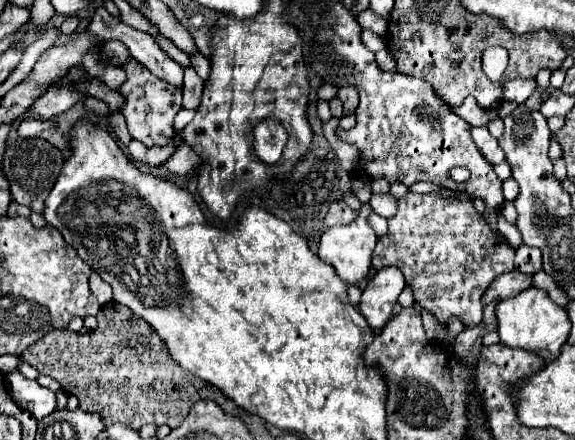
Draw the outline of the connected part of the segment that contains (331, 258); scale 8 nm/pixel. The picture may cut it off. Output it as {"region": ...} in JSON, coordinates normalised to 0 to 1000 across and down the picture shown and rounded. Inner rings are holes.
{"region":[[[633,461],[630,475],[624,482],[624,495],[603,514],[579,514],[579,518],[569,518],[558,536],[558,550],[555,550],[555,568],[551,568],[551,582],[576,600],[586,618],[586,627],[600,641],[600,645],[628,645],[638,623],[642,623],[642,605],[645,605],[645,577],[649,577],[649,564],[652,564],[652,550],[656,550],[656,532],[645,523],[645,514],[638,509],[638,491],[647,482],[647,473],[642,461]]]}

